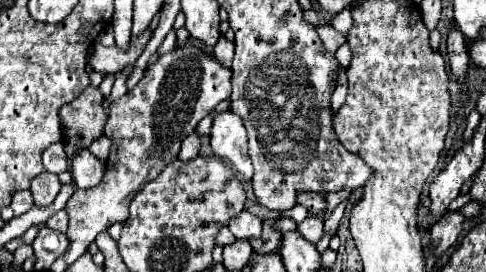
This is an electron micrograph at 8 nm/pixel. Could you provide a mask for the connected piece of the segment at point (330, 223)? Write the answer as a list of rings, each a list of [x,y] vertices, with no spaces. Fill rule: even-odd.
[[[347,200],[341,202],[333,210],[333,213],[331,213],[329,217],[327,217],[324,223],[324,233],[325,234],[329,234],[331,236],[336,235],[339,223],[344,215],[346,204],[347,204]]]

